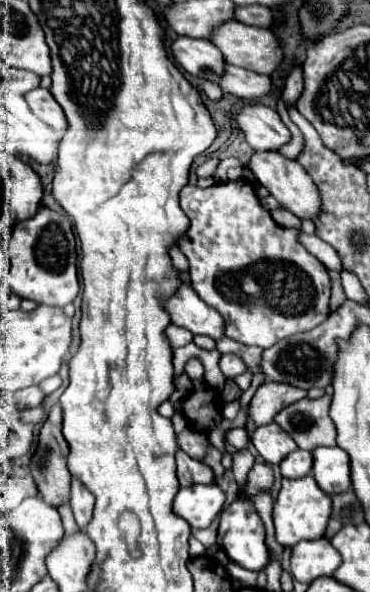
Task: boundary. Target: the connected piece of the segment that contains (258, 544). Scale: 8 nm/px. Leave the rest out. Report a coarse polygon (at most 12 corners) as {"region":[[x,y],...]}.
{"region":[[247,498],[219,518],[217,546],[247,570],[269,562],[265,528]]}

